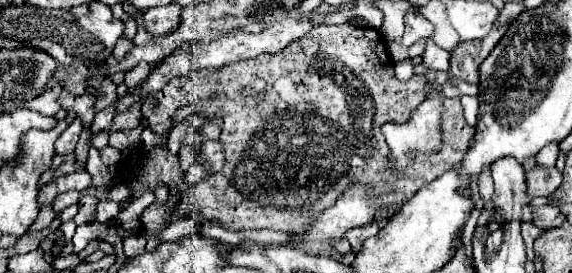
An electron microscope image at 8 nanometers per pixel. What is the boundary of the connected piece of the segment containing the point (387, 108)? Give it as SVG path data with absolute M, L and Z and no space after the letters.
M341 24L341 26L315 26L313 30L309 30L303 38L299 40L293 40L291 44L287 44L281 52L275 52L275 54L259 54L257 58L251 58L251 60L241 60L241 62L233 62L233 64L227 64L223 66L221 70L217 72L211 72L207 74L205 78L197 78L197 80L191 80L189 76L179 76L179 78L173 78L165 88L161 88L159 92L151 92L143 104L141 104L141 114L143 118L149 120L149 128L151 132L159 134L159 136L167 136L171 132L171 128L175 126L173 122L173 116L179 108L183 106L193 106L195 112L199 114L205 114L205 120L207 122L215 122L219 128L221 128L221 146L223 146L223 154L225 154L225 164L223 164L223 170L201 180L197 186L191 186L187 184L185 180L185 172L181 170L181 162L179 162L179 154L173 154L167 146L153 146L151 152L133 152L129 156L123 158L123 164L121 164L121 174L123 174L123 180L125 184L131 188L133 196L125 202L119 202L119 208L125 210L135 198L139 198L145 190L151 190L155 192L161 184L165 184L171 190L179 190L181 194L181 200L175 204L175 208L171 210L169 208L169 202L163 202L163 204L157 204L153 202L151 206L147 206L141 214L141 234L149 240L149 238L157 238L169 224L173 222L179 222L181 218L187 216L189 210L201 214L205 220L209 220L211 224L219 226L219 228L225 228L225 230L247 230L247 228L269 228L269 230L281 230L281 232L299 232L303 230L313 218L317 212L325 210L331 206L331 202L335 202L339 198L339 194L343 192L345 184L343 184L343 176L353 176L353 180L359 180L359 182L383 182L381 176L383 176L383 170L387 168L387 144L383 142L383 134L381 134L381 126L391 120L391 122L407 122L409 116L413 114L413 110L427 98L427 94L431 90L435 90L437 84L427 84L425 82L425 76L413 76L411 80L407 82L399 82L393 74L393 60L391 56L387 54L387 48L385 48L385 40L381 38L381 34L373 28L361 28L361 26L353 26L353 24Z

